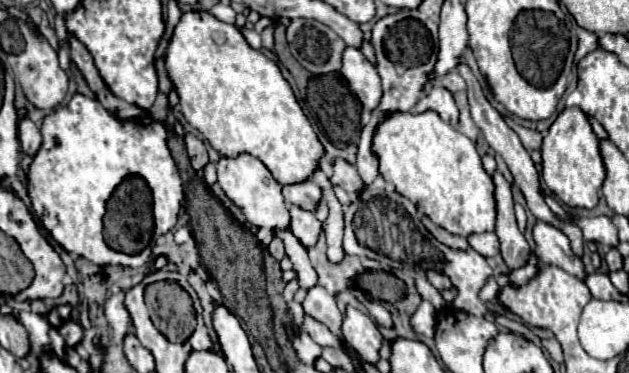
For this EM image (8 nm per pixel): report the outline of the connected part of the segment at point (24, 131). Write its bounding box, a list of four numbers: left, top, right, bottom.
[18,119,42,157]

